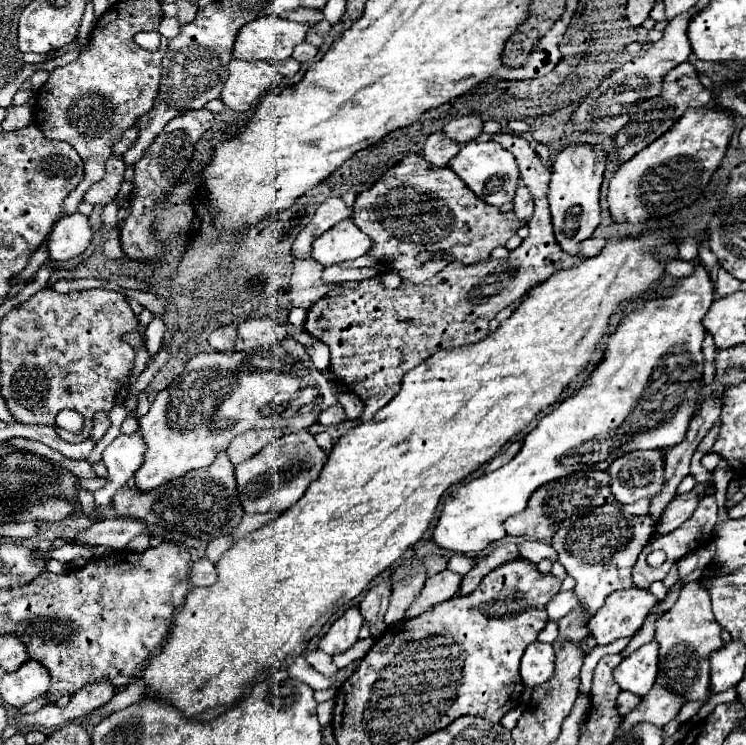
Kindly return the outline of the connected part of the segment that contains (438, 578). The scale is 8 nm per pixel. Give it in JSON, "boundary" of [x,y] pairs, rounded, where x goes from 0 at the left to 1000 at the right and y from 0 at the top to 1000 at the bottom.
{"boundary":[[[590,766],[582,774],[574,774],[563,796],[555,801],[555,807],[544,817],[542,828],[544,831],[560,828],[563,823],[579,817],[582,812],[609,801],[614,793],[614,780],[619,780],[619,772],[611,772],[606,766]]]}

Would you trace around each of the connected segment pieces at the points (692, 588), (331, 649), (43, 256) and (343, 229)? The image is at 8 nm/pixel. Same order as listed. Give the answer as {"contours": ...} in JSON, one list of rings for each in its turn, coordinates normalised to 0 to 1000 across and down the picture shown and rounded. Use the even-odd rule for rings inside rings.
{"contours":[[[[920,783],[909,807],[879,834],[877,860],[885,866],[879,919],[912,933],[917,944],[944,941],[952,925],[952,877],[968,868],[968,842],[960,836],[949,793],[938,783]]],[[[466,815],[440,844],[437,852],[432,852],[426,871],[432,871],[440,879],[450,879],[464,874],[477,858],[480,847],[488,836],[488,828],[480,815]]],[[[62,325],[52,332],[40,345],[32,362],[19,373],[23,377],[36,377],[43,373],[66,346]]],[[[464,294],[421,321],[418,345],[434,358],[440,358],[458,353],[464,348],[485,345],[491,334],[496,334],[496,329],[499,329],[496,318],[491,318],[472,299],[472,294]]]]}

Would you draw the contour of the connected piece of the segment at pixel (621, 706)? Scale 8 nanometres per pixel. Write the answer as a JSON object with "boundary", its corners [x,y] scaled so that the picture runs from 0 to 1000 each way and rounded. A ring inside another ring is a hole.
{"boundary":[[[831,928],[828,938],[826,938],[826,946],[828,946],[828,957],[831,957],[831,962],[842,960],[842,957],[855,946],[855,941],[858,941],[858,936],[850,936],[847,930]]]}

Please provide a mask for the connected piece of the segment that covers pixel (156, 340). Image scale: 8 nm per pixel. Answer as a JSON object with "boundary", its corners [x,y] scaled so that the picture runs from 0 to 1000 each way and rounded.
{"boundary":[[[209,423],[198,439],[196,439],[196,463],[198,463],[198,474],[201,474],[201,485],[206,482],[209,471],[217,466],[217,455],[220,455],[220,444],[223,444],[223,436],[220,436],[220,428],[214,423]]]}

